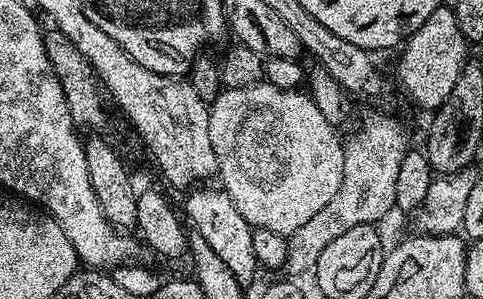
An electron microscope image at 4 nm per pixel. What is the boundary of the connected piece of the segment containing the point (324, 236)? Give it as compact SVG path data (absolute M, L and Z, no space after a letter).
M369 114L361 122L361 130L357 130L348 139L344 139L345 155L343 156L343 182L339 184L339 192L335 192L335 197L327 203L327 208L323 212L318 212L316 216L311 216L303 228L299 228L294 234L288 235L289 247L287 248L287 260L284 264L286 271L293 274L305 274L314 269L319 260L319 252L331 244L343 232L348 232L350 228L360 226L371 226L380 223L380 218L385 218L397 205L395 196L395 179L399 177L399 164L403 160L407 143L405 134L401 131L401 126L389 114Z

